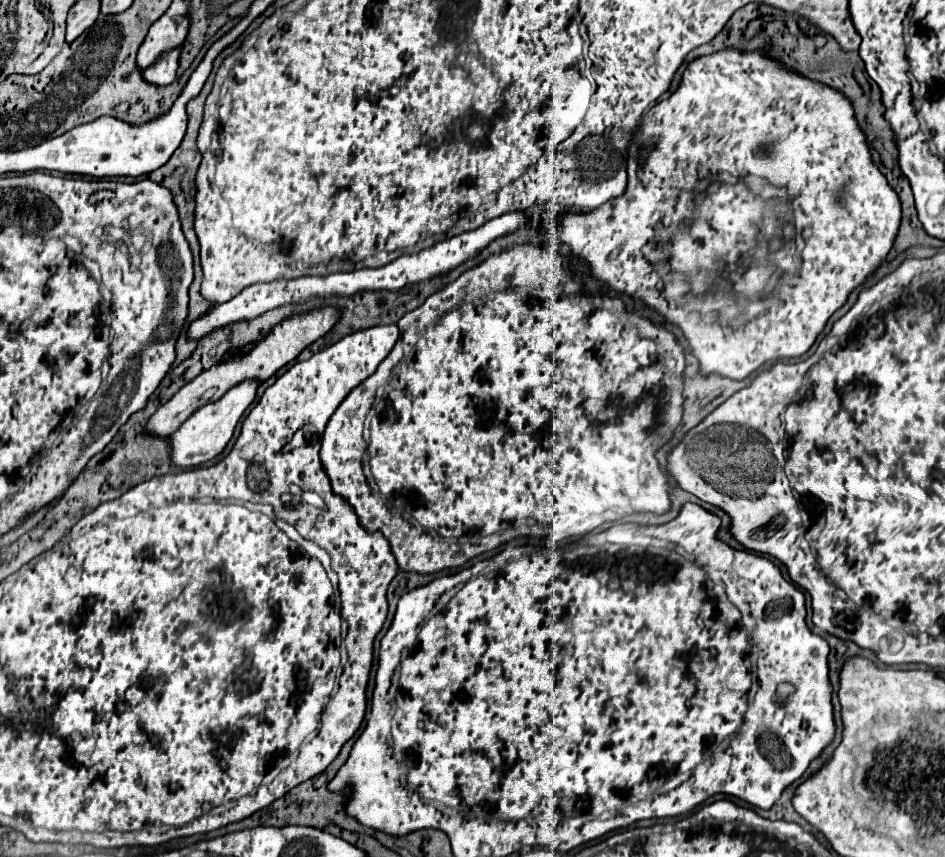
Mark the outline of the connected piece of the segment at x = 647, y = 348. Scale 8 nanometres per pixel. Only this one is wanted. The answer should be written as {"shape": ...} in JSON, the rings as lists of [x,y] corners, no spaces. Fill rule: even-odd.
{"shape":[[[515,246],[513,250],[501,252],[499,256],[489,256],[483,264],[479,264],[479,266],[475,266],[475,268],[463,272],[455,282],[451,282],[451,284],[445,286],[443,290],[431,294],[431,296],[425,300],[425,304],[421,304],[419,308],[407,312],[407,314],[397,322],[397,326],[399,326],[399,330],[401,330],[401,336],[399,336],[395,348],[391,350],[391,356],[387,356],[387,360],[383,360],[383,364],[375,370],[375,376],[369,376],[363,384],[359,384],[359,388],[353,388],[353,390],[351,390],[351,394],[349,394],[349,396],[343,400],[343,404],[335,410],[335,416],[329,420],[327,430],[325,430],[325,434],[323,434],[323,440],[321,440],[321,462],[323,462],[323,468],[325,468],[327,476],[331,478],[333,490],[335,490],[337,494],[341,494],[343,498],[349,500],[349,504],[355,508],[355,514],[359,516],[359,522],[361,522],[367,530],[371,530],[371,532],[373,532],[373,530],[381,530],[383,536],[389,540],[391,550],[393,550],[393,554],[395,554],[397,564],[399,564],[401,570],[419,572],[419,574],[431,574],[431,572],[439,572],[439,570],[443,570],[443,568],[457,568],[457,566],[463,566],[469,558],[473,558],[473,556],[477,556],[477,554],[481,554],[481,552],[489,552],[489,550],[497,548],[497,546],[503,544],[503,542],[509,542],[509,540],[513,540],[513,538],[517,538],[517,536],[531,536],[531,528],[535,528],[535,524],[545,526],[546,547],[555,549],[559,548],[560,543],[564,542],[564,540],[569,540],[573,537],[581,537],[583,534],[591,532],[593,528],[599,527],[605,521],[615,521],[623,515],[626,516],[634,512],[653,512],[653,514],[661,514],[661,512],[665,512],[665,510],[669,508],[667,482],[665,482],[665,476],[661,474],[661,470],[659,470],[659,466],[657,466],[653,454],[655,454],[655,450],[657,450],[661,444],[665,444],[665,442],[671,438],[673,430],[677,428],[677,424],[679,424],[679,420],[681,420],[681,414],[679,414],[679,412],[681,412],[681,404],[683,404],[681,390],[683,390],[683,368],[685,368],[685,354],[683,354],[683,348],[677,346],[677,340],[675,340],[675,336],[673,336],[671,332],[665,332],[663,328],[659,328],[659,326],[655,326],[655,324],[649,324],[647,320],[637,318],[635,314],[629,314],[629,312],[625,310],[623,302],[619,302],[619,300],[595,300],[595,298],[581,296],[581,292],[579,292],[579,280],[573,278],[573,276],[567,272],[565,260],[563,260],[561,254],[555,252],[551,246]],[[379,384],[387,384],[387,386],[385,386],[383,394],[375,400],[375,390],[377,390]],[[369,410],[371,410],[371,442],[369,442],[371,460],[369,460],[369,464],[371,464],[371,472],[373,472],[373,476],[375,476],[375,480],[377,480],[377,484],[379,484],[381,494],[383,494],[387,500],[391,500],[393,506],[395,506],[399,512],[409,514],[409,516],[415,518],[417,522],[421,520],[419,524],[421,524],[423,528],[431,528],[431,530],[435,530],[439,536],[431,536],[431,534],[425,532],[423,528],[415,528],[409,520],[405,520],[403,516],[399,516],[399,514],[395,514],[391,508],[387,508],[387,504],[383,502],[381,496],[373,496],[373,490],[371,490],[371,486],[369,486],[369,482],[365,480],[365,474],[363,474],[363,454],[365,454],[365,450],[367,450],[367,442],[363,440],[363,422],[365,422]],[[447,516],[459,516],[459,518],[457,518],[459,522],[443,522],[443,520],[447,520]]]}

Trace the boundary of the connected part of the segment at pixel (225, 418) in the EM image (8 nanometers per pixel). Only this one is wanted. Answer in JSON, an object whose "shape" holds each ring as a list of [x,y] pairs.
{"shape":[[[243,382],[243,384],[235,386],[235,388],[231,388],[217,402],[211,402],[211,404],[203,406],[201,410],[197,410],[195,414],[191,414],[181,424],[181,428],[171,434],[171,448],[173,448],[171,458],[173,458],[173,464],[177,464],[177,466],[199,466],[199,464],[215,458],[217,454],[221,454],[223,448],[227,446],[227,442],[231,440],[233,430],[235,430],[241,414],[253,402],[257,386],[259,386],[259,382]]]}

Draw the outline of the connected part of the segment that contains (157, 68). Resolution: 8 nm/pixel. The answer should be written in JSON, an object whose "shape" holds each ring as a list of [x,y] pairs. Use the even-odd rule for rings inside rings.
{"shape":[[[177,46],[177,48],[163,52],[151,66],[147,66],[143,70],[145,78],[153,84],[171,84],[177,78],[181,50],[183,50],[183,46]]]}

